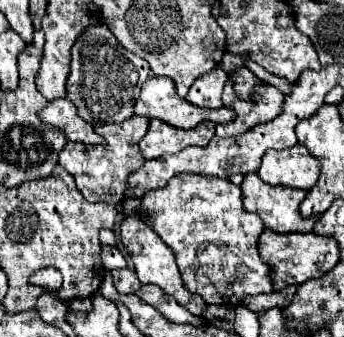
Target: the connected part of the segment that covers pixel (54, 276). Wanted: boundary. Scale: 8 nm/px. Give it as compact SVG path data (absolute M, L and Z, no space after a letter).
M44 268L44 270L34 272L30 282L34 286L40 286L40 288L48 290L48 292L56 292L62 286L62 274L56 268Z

